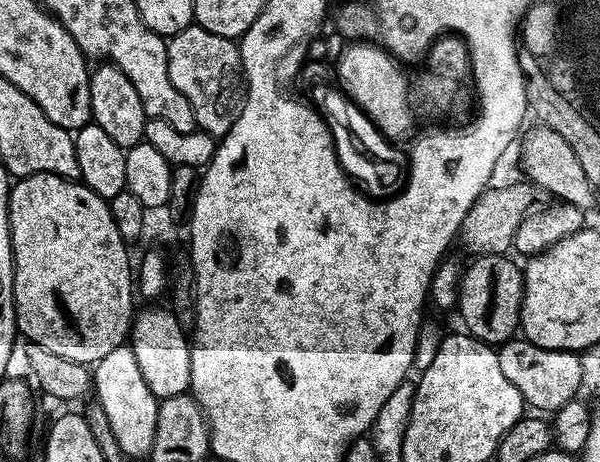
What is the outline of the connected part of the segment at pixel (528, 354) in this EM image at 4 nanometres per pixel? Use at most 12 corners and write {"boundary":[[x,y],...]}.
{"boundary":[[526,339],[497,349],[532,410],[576,400],[580,354]]}

